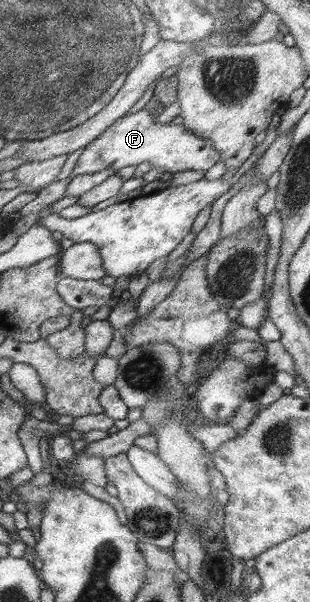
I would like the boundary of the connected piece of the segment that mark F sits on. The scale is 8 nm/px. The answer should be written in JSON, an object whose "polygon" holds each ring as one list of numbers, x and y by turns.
{"polygon":[[151,107,143,108,134,114,124,115,87,145,82,150,73,172,67,178,54,181,47,187,42,188,33,201,19,210,20,217,42,211,48,213,48,215,54,213,54,203,64,197,69,183,78,175,95,174,104,170,112,170,114,173,118,173,124,166,144,164,172,173,182,172,183,170,207,171,217,162,220,162,220,156,212,146,210,139,197,137,183,124,158,123]]}

